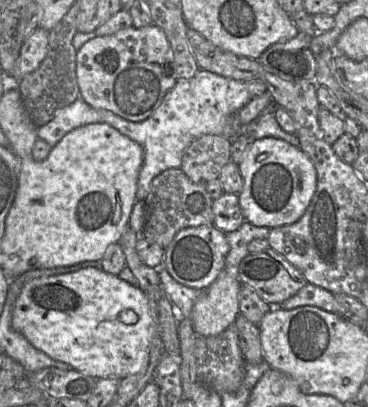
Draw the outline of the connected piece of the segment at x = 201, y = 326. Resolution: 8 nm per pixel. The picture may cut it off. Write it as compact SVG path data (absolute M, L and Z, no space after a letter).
M224 268L216 280L206 290L202 290L193 306L190 317L196 333L203 336L218 335L235 322L240 314L240 286L239 269Z

